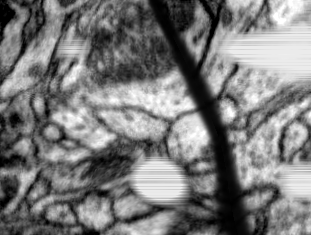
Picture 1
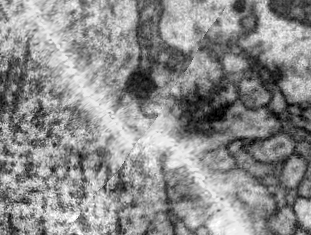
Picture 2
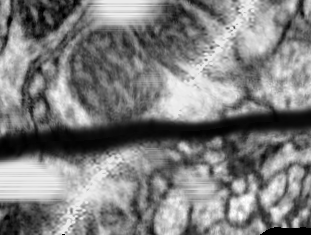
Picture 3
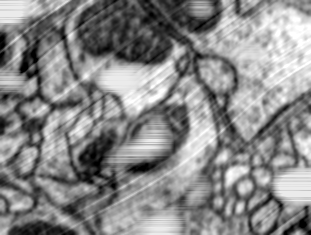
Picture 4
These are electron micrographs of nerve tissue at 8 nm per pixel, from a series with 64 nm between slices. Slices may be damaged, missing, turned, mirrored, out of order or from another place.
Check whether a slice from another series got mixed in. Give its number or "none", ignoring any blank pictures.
2

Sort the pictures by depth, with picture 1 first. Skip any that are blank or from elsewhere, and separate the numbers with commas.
1, 3, 4

